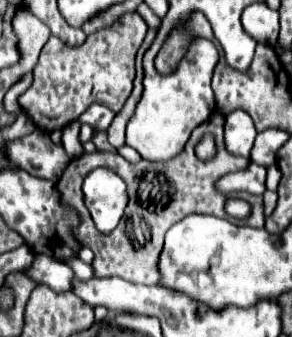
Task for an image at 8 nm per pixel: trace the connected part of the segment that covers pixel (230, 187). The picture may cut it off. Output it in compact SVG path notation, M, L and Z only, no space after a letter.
M250 163L246 169L228 173L216 181L216 191L228 195L232 191L248 191L252 195L262 195L266 191L266 167Z

